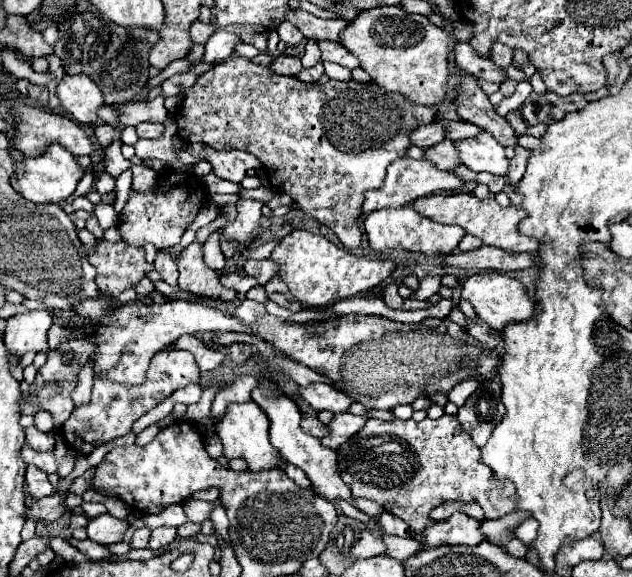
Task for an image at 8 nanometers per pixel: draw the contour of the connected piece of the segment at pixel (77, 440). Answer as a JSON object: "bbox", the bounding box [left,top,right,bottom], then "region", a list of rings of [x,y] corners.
{"bbox":[61,349,199,455],"region":[[[163,349],[157,355],[153,355],[149,371],[147,371],[147,381],[135,387],[113,383],[105,379],[103,375],[93,377],[93,393],[91,401],[87,405],[77,405],[71,413],[71,417],[63,423],[61,433],[71,449],[77,449],[77,453],[89,455],[93,453],[99,445],[109,443],[115,437],[121,437],[131,431],[133,423],[145,415],[149,409],[153,409],[159,401],[169,397],[173,391],[199,381],[199,367],[195,363],[193,353],[189,351],[173,351],[173,349]]]}

